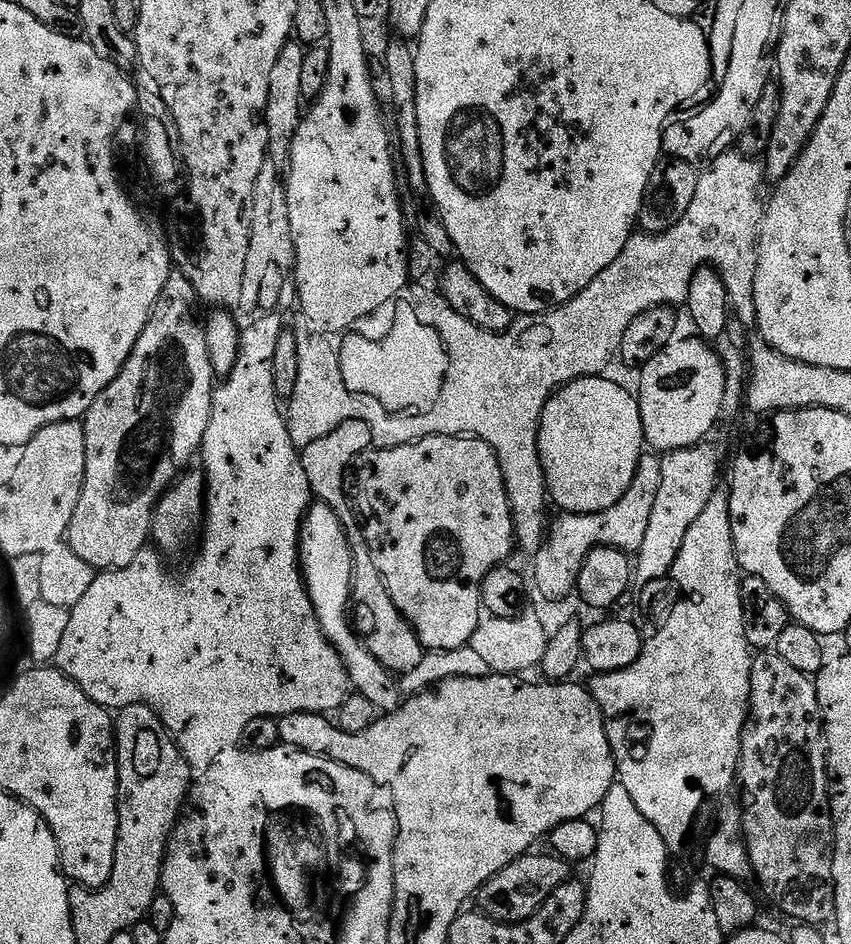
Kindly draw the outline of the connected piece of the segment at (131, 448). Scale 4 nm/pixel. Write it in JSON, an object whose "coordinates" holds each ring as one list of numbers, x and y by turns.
{"coordinates":[[180,270,173,271,166,286,162,286,162,294,152,307,150,318,118,378,94,398,94,406,90,406,82,418,86,434,86,474,78,506,74,506,74,518,70,518,66,543,91,568,125,568,138,558,152,535,157,502,191,465,188,463,200,456,206,426,210,426,214,373,206,350,204,324,196,317,196,307,198,301,191,279]]}

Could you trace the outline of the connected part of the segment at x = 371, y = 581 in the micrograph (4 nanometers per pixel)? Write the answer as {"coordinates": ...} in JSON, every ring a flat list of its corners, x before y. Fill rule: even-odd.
{"coordinates":[[349,531,348,543,352,545,351,607,354,609,354,627,364,647,393,674,414,671,426,657,425,648,421,646,414,629,408,625,408,619,401,614,398,606,394,606,394,598,390,598,390,590,386,590,386,582,382,582,382,574,378,574,374,558,370,558,363,535,359,531]]}

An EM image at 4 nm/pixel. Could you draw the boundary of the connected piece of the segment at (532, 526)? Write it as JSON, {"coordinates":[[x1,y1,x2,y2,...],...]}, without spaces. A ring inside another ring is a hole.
{"coordinates":[[729,150,719,156,716,161,710,166,710,170,704,170,699,173,700,181,698,182,698,190,694,190,694,202,690,202,690,210,686,210,681,214,680,220,672,228,666,229,665,232,657,232,655,234,633,234,626,242,626,246,622,250,622,254,618,254,618,258,614,258,614,262,610,262,610,266,606,266,606,270,602,270,602,274,598,274,598,278,594,278,594,282,590,282,590,286,586,286,586,290,579,292,576,297,570,302,560,305,558,308,551,309,539,316,521,316,517,315,513,319,511,326,504,332,487,332,478,326,474,326,474,322,470,322,466,318,462,318,462,314,456,312,456,376,450,376,450,390,444,390,444,397,440,399,440,405,434,409,434,414,430,418,425,416,415,416,412,420,399,420,397,416,384,416,384,412,378,412,377,408,371,402,357,402,352,396,348,396,348,392,344,392,344,384,340,384,340,375,335,362,335,357,332,356,331,349,328,344,324,344,324,340,320,339,318,332,307,336,304,332,297,331,295,333,296,345,298,346,298,386,294,386,294,394,287,401,286,404,286,419,288,422,288,433,290,438,296,444,297,449,303,450,306,446,310,446,310,442,318,442,318,438,322,438,326,434,330,434,330,430,334,430,342,422,347,420,361,420,366,422,366,426,370,426,372,431,372,442,377,448,397,448,403,444,412,444,415,440,421,440,427,436,466,436,475,438,486,442,494,450,494,454,498,458,498,466,502,466,502,478,506,482,506,494,510,502,510,514,512,515,512,532,516,536,515,547,520,548,528,554,535,554,542,545,544,545,544,537,546,529,549,527,549,517,544,517,544,511,550,508,550,497,548,495,548,487,546,486,546,478,542,470,542,462,538,454,538,430,540,429,540,415,546,406,549,398,556,393,557,388,564,387,569,384,571,380,580,380,584,376,599,376,605,371,611,360,619,353,620,343,622,342,622,334,626,334,626,326,630,326,630,322,634,322,634,318,638,318,638,314,642,314,651,308,662,308,665,306,683,305,688,299,688,291,690,290,690,282,698,269,705,266,715,268,726,290,728,291,728,303,731,311,741,320,742,323,748,326,755,325,756,322,756,307,754,306,754,274,758,266,758,254,756,253,756,246,760,238,760,218,762,215,762,196,760,200,760,187,766,184,766,177,764,174,763,163,759,159,745,159,737,150]]}

